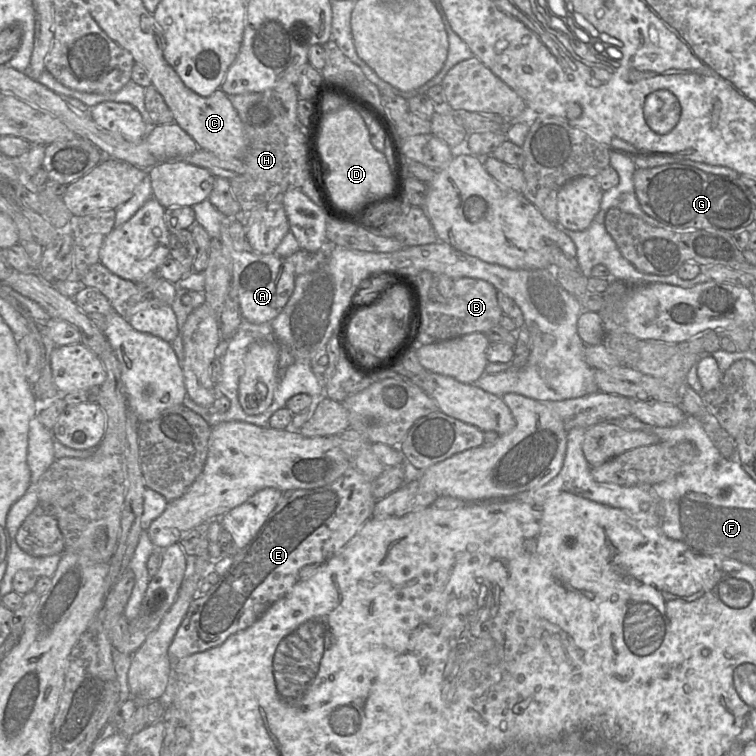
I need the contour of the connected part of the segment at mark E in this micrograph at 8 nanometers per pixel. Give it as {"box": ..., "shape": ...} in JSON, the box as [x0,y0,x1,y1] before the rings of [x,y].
{"box":[168,467,377,665],"shape":[[[351,467],[343,476],[325,486],[283,492],[265,523],[249,543],[232,557],[231,566],[219,581],[206,594],[192,601],[168,649],[172,665],[192,654],[220,646],[231,635],[251,626],[294,587],[304,566],[323,564],[335,555],[372,517],[377,502],[371,491],[372,481]]]}

